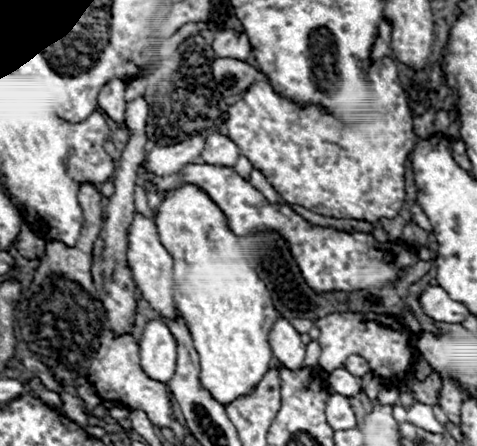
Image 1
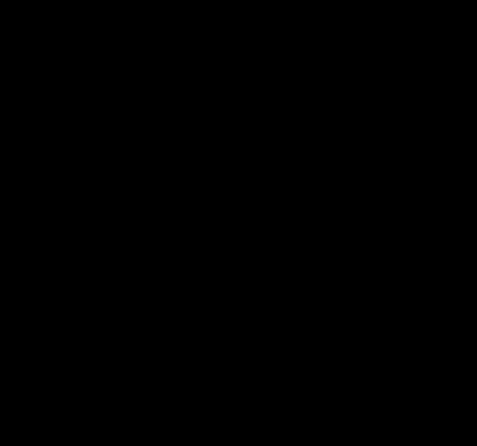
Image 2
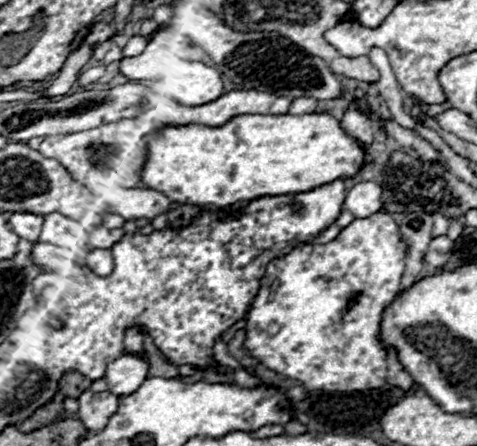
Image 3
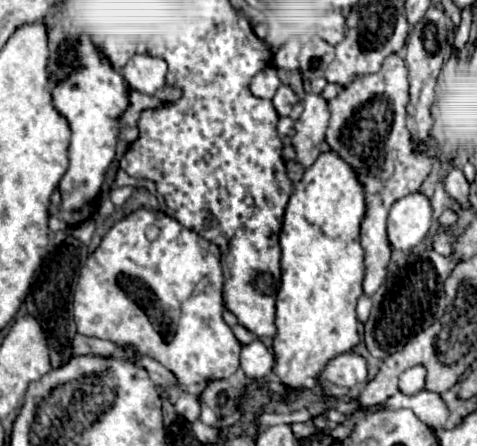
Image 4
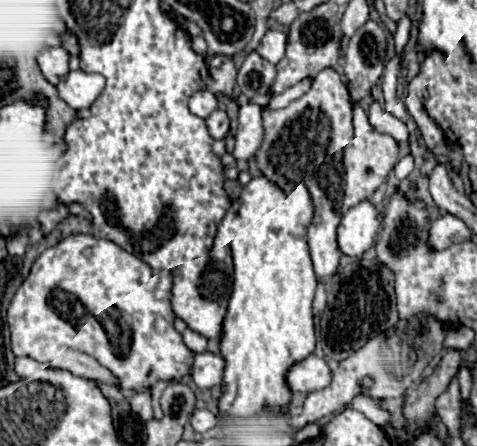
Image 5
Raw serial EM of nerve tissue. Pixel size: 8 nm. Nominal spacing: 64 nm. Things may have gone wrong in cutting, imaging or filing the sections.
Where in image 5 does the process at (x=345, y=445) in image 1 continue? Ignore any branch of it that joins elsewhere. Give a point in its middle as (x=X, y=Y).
(x=273, y=47)

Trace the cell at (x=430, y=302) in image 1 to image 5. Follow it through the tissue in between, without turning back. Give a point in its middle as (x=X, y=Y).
(x=78, y=90)

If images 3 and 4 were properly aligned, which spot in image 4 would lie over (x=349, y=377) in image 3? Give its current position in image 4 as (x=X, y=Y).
(x=87, y=292)

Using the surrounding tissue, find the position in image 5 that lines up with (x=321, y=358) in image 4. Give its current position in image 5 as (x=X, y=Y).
(x=275, y=361)

